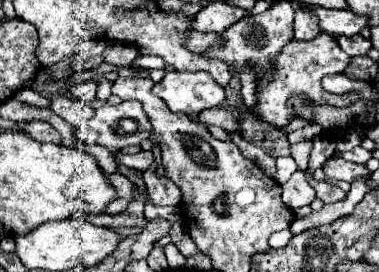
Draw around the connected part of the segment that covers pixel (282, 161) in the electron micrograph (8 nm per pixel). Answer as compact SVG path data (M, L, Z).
M277 157L277 159L275 159L275 165L277 165L277 175L275 175L275 179L277 179L279 183L285 183L285 181L297 171L297 163L295 163L293 157Z

